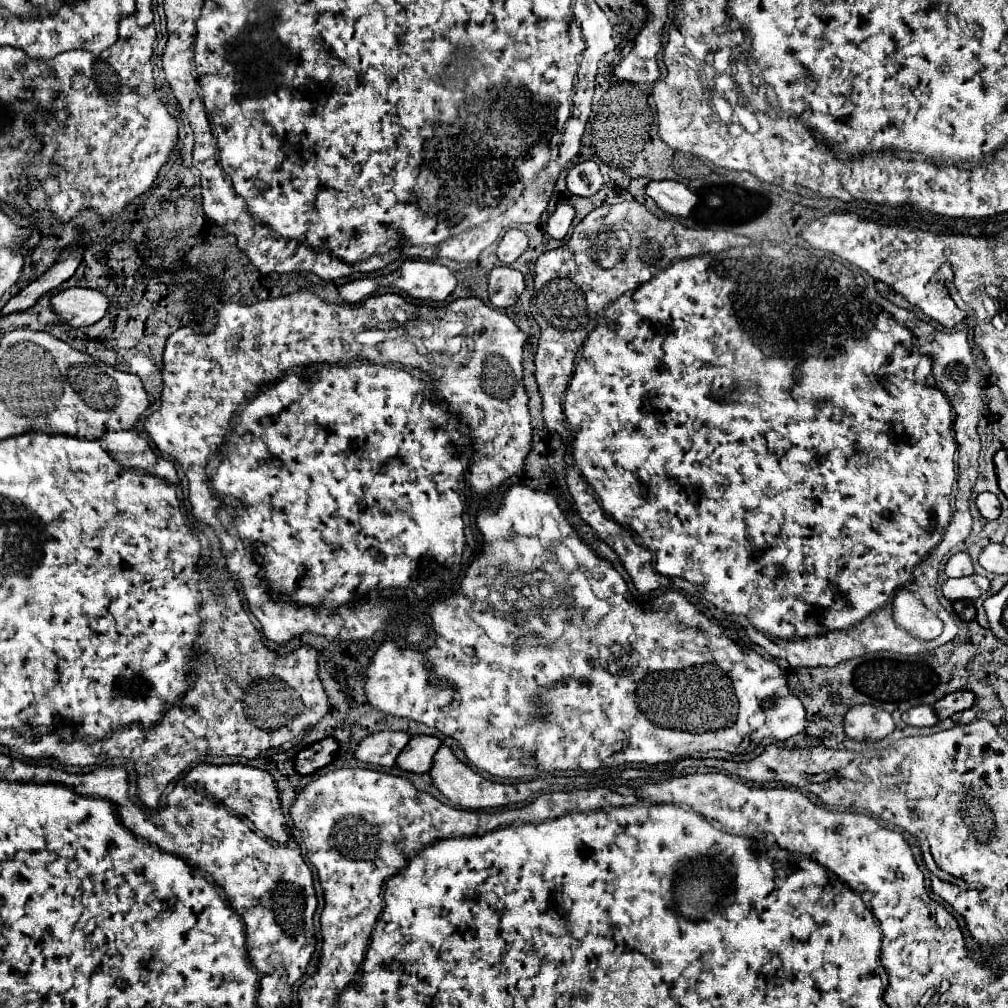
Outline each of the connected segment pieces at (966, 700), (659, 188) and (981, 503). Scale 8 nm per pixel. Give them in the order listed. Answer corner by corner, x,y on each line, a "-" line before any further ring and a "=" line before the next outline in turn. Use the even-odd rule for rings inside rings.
955,691
935,703
935,713
939,719
949,719
951,715
955,715
959,711
969,709
973,705
973,701
975,701
975,695
971,691
=
651,181
645,191
665,213
675,217
689,217
699,203
697,195
677,181
=
981,493
977,497
977,509
985,519
997,519
1001,515
1001,503
993,493

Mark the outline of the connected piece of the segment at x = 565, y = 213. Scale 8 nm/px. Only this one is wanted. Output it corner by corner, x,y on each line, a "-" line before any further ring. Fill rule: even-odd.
559,205
555,209
555,213
547,219
547,225
545,225
545,231
551,239
565,239
567,233
569,233
569,227
571,227
571,221
575,217
575,209
571,205

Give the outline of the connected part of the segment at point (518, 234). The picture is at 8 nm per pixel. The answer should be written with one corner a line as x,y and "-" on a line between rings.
509,229
509,231
503,235
503,239
501,239
499,247
497,247
497,257
499,257
505,265
511,265
511,263
527,249
527,243
529,243
529,239
527,239
527,235
525,235
523,231
519,231
519,229

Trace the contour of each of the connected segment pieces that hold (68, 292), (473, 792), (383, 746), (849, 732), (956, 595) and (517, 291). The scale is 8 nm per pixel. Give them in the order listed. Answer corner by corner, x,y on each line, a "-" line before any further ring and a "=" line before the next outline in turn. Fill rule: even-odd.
71,287
53,295
51,305
61,321
69,323
71,327
85,327
97,323
107,313
109,299
97,289
=
441,745
439,751
433,757
433,767
431,767
431,777
435,787
455,805
463,807
463,809
487,809
505,807
511,803
521,803
527,801
535,791
543,791
551,779
537,779
537,781
529,781
529,783
497,783
497,781
489,781
485,777
481,777
479,773
475,773
473,769
469,769
465,763
461,763
455,753
451,751
451,747
=
379,731
379,733
365,737
357,745
355,757
369,765
391,767
391,765
395,765
397,755
409,743
409,739
411,737
405,731
=
859,705
845,715
845,735
853,741
881,741
893,729
893,717
873,705
=
967,575
959,579
947,579
941,587
943,595
949,601
959,601
959,599
977,599
989,591
989,579
981,575
=
495,267
489,273
489,299
495,307
511,307
517,303
525,289
525,279
521,271
511,267

